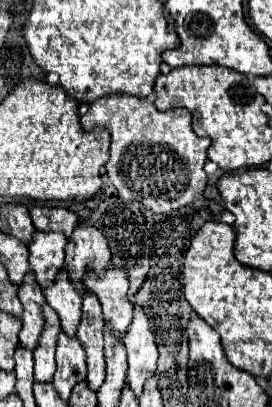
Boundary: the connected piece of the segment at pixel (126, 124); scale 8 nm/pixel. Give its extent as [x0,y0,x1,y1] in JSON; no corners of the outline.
[82,95,210,213]

